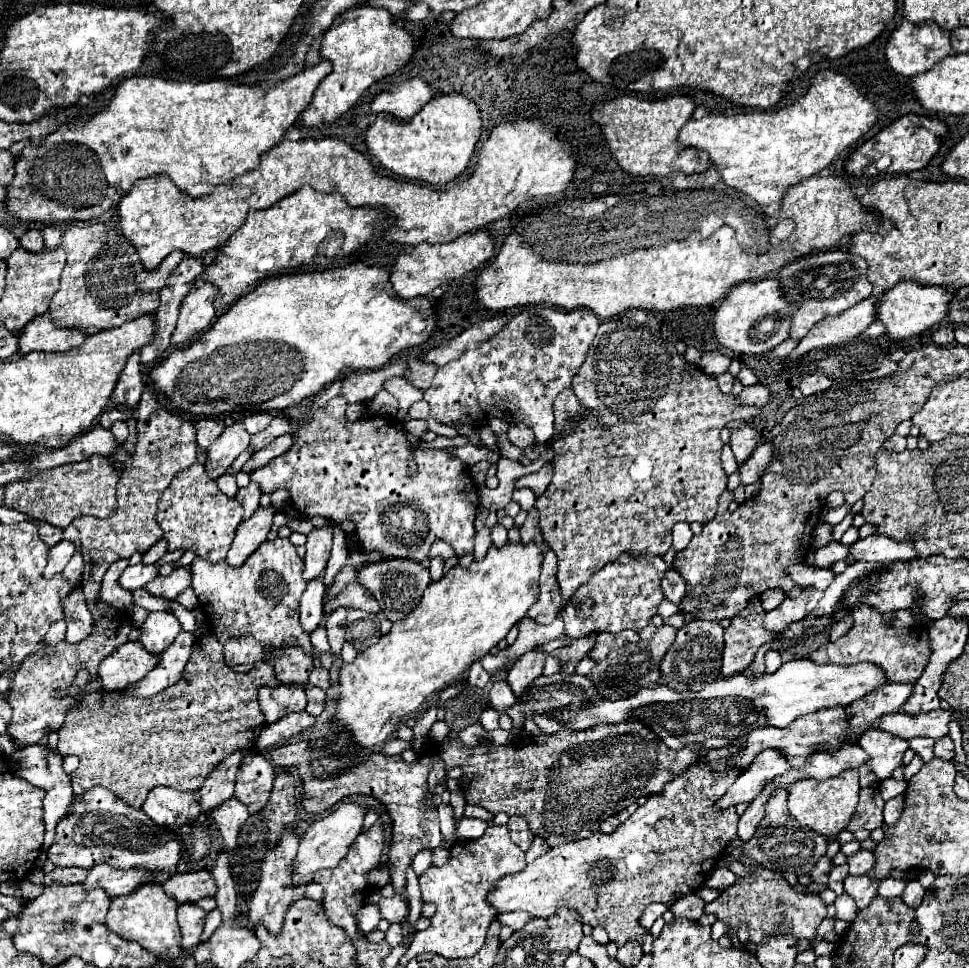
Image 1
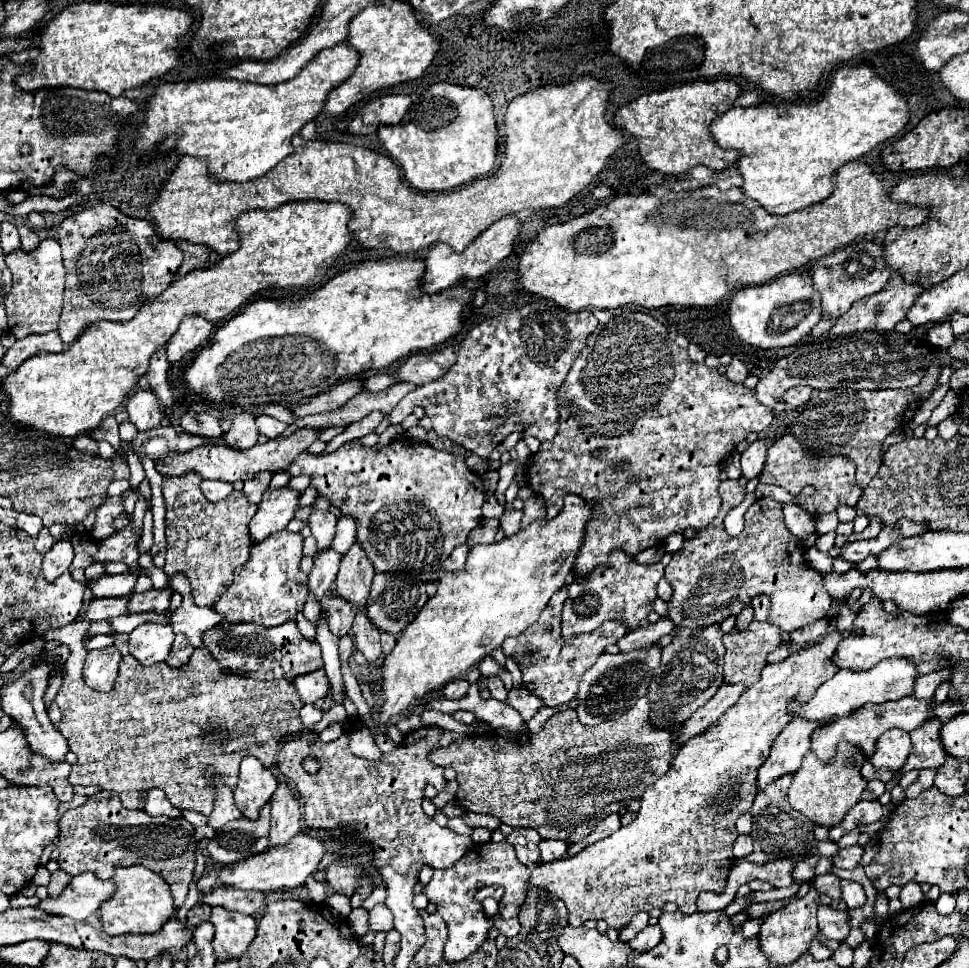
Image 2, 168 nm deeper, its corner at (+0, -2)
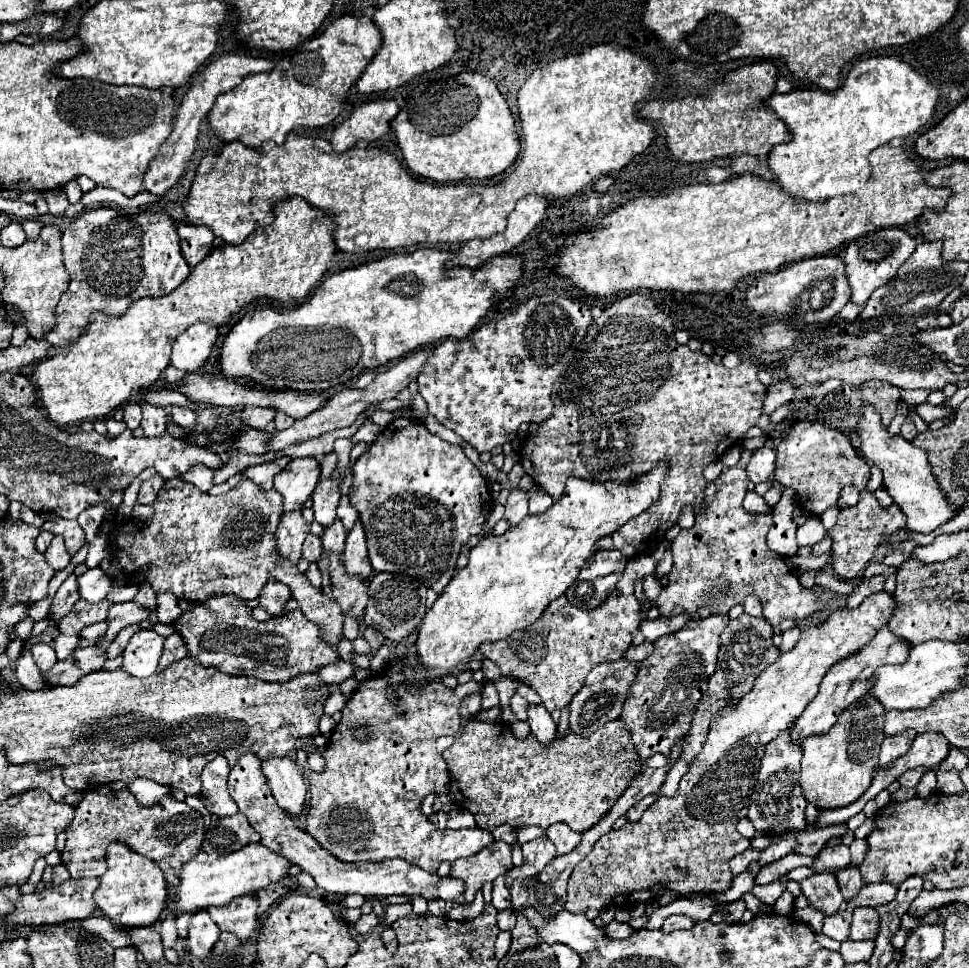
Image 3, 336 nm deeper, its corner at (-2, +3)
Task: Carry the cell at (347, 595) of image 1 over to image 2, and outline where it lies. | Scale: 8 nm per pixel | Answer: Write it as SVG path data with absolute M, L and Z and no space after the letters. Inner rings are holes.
M354 543L340 563L340 571L336 577L338 597L342 597L348 603L354 603L356 607L364 607L368 601L374 573L376 571L370 559L366 557L364 549L358 543Z

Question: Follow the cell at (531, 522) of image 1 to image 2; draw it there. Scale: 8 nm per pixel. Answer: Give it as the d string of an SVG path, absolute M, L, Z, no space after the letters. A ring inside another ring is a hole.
M534 495L534 497L530 497L530 499L524 503L523 511L524 516L522 517L522 529L526 529L530 523L536 520L542 521L542 519L546 517L544 499L540 499L540 495Z

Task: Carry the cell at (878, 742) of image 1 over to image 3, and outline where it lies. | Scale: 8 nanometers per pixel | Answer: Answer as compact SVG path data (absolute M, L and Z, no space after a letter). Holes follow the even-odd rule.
M906 730L906 732L902 732L902 734L888 736L888 738L882 742L880 766L886 766L886 764L890 764L892 760L896 760L896 758L900 758L902 754L906 754L914 738L916 738L916 732L914 732L914 730Z

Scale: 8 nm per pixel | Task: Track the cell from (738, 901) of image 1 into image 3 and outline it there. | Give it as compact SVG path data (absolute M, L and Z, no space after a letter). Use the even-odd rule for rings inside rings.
M856 908L850 928L852 940L874 940L880 930L880 914L874 908Z

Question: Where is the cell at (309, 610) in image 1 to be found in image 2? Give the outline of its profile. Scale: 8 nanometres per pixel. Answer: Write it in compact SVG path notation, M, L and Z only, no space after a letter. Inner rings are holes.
M334 549L322 551L320 555L314 557L314 567L312 567L310 575L308 575L308 591L314 593L314 597L318 601L334 585L340 559L342 559L342 555L338 551L334 551Z

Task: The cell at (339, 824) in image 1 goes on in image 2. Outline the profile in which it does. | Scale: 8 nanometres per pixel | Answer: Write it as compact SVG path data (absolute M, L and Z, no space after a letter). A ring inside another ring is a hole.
M298 833L284 847L264 851L260 855L254 855L242 863L236 863L236 865L228 865L224 869L204 871L204 875L198 881L198 889L202 893L208 893L210 887L216 883L226 883L226 885L234 885L240 889L254 889L254 891L274 891L274 889L298 887L298 885L304 885L304 881L318 871L324 853L326 853L326 841L312 837L308 833Z

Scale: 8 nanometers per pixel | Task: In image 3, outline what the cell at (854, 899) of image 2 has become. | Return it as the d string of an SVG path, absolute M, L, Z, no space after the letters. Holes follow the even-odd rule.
M848 866L846 870L838 870L834 876L836 876L836 882L838 882L838 886L840 886L840 892L842 892L842 896L844 896L846 900L854 898L854 896L860 892L860 888L862 888L862 878L860 878L860 870L858 870L858 868Z

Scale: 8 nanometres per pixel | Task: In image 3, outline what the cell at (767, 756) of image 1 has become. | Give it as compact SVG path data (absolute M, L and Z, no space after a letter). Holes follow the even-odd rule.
M882 626L878 630L878 634L872 638L872 642L868 642L862 650L858 650L856 654L850 654L850 658L844 658L842 662L836 662L828 670L828 674L824 676L816 698L806 706L804 714L796 720L794 728L790 730L792 732L792 742L802 744L802 740L808 738L808 736L826 734L836 724L838 716L846 710L846 706L850 706L854 700L858 700L866 694L866 678L872 678L876 674L878 666L906 662L910 648L912 646L902 642L902 638L898 638L896 634L890 634L888 626Z

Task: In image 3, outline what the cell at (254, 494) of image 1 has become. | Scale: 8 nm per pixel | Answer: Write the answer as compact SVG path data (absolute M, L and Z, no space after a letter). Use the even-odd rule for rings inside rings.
M282 456L274 462L266 462L266 464L258 464L258 466L250 466L244 470L244 476L250 478L252 482L256 482L260 488L270 490L274 484L274 476L290 462L288 456Z

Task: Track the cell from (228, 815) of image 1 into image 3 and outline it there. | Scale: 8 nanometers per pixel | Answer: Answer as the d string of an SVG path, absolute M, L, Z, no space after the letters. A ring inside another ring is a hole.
M216 756L202 772L202 792L200 800L204 802L206 810L210 814L216 814L218 818L234 816L238 808L234 806L234 800L228 794L226 778L228 778L230 766L228 760L222 756Z

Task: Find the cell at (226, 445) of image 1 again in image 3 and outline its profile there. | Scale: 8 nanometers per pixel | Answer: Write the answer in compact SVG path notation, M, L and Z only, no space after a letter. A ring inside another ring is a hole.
M246 406L242 410L242 422L246 422L246 426L256 428L256 430L264 430L266 424L270 420L274 420L276 410L274 408L260 408L260 406Z

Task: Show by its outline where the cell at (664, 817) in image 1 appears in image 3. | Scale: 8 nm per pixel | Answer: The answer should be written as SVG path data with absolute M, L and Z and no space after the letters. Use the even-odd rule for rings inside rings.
M882 590L864 598L858 608L840 608L832 612L820 626L804 630L796 648L780 654L780 658L756 678L754 688L738 702L738 708L726 708L712 720L708 740L694 764L690 766L688 774L682 778L678 792L672 798L658 798L658 802L654 802L638 822L628 822L620 830L610 830L594 844L594 850L574 868L568 880L566 910L574 914L584 914L586 918L594 920L604 908L630 908L638 902L652 902L664 890L672 890L676 894L726 892L734 880L728 868L730 858L742 854L750 846L750 840L746 840L736 830L736 824L748 814L750 796L756 786L766 742L776 738L798 716L802 716L802 710L818 692L818 682L822 682L822 674L826 674L826 670L830 670L830 666L834 666L838 660L848 658L862 646L866 646L874 638L878 628L888 624L896 606L898 602L894 594Z

